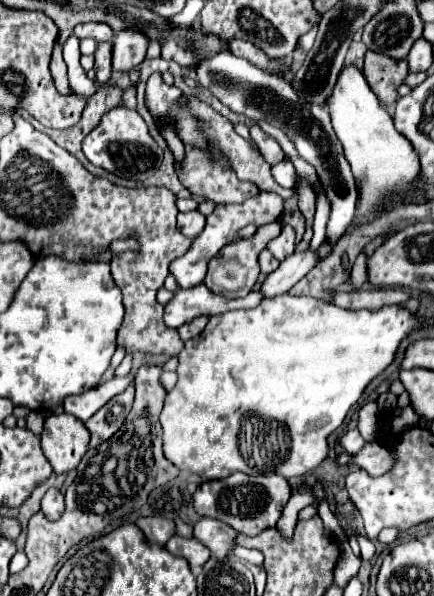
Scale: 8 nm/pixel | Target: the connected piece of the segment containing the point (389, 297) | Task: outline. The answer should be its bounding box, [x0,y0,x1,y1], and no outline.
[332,290,408,310]

